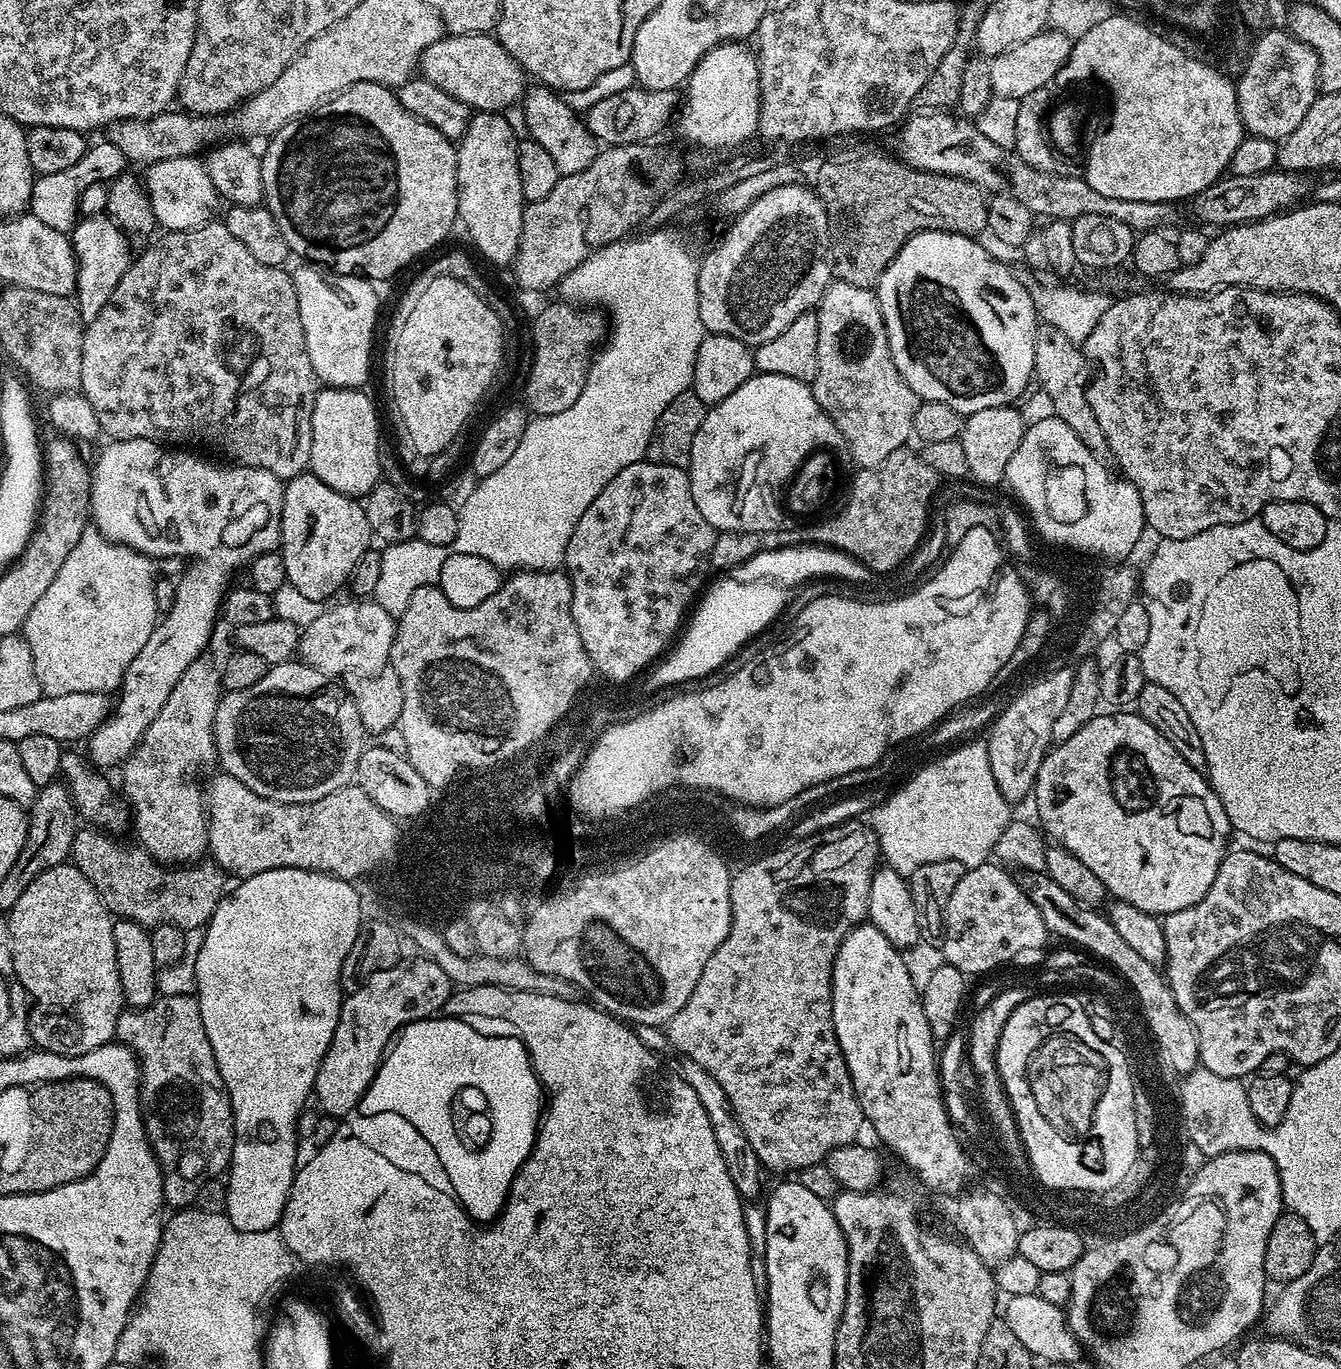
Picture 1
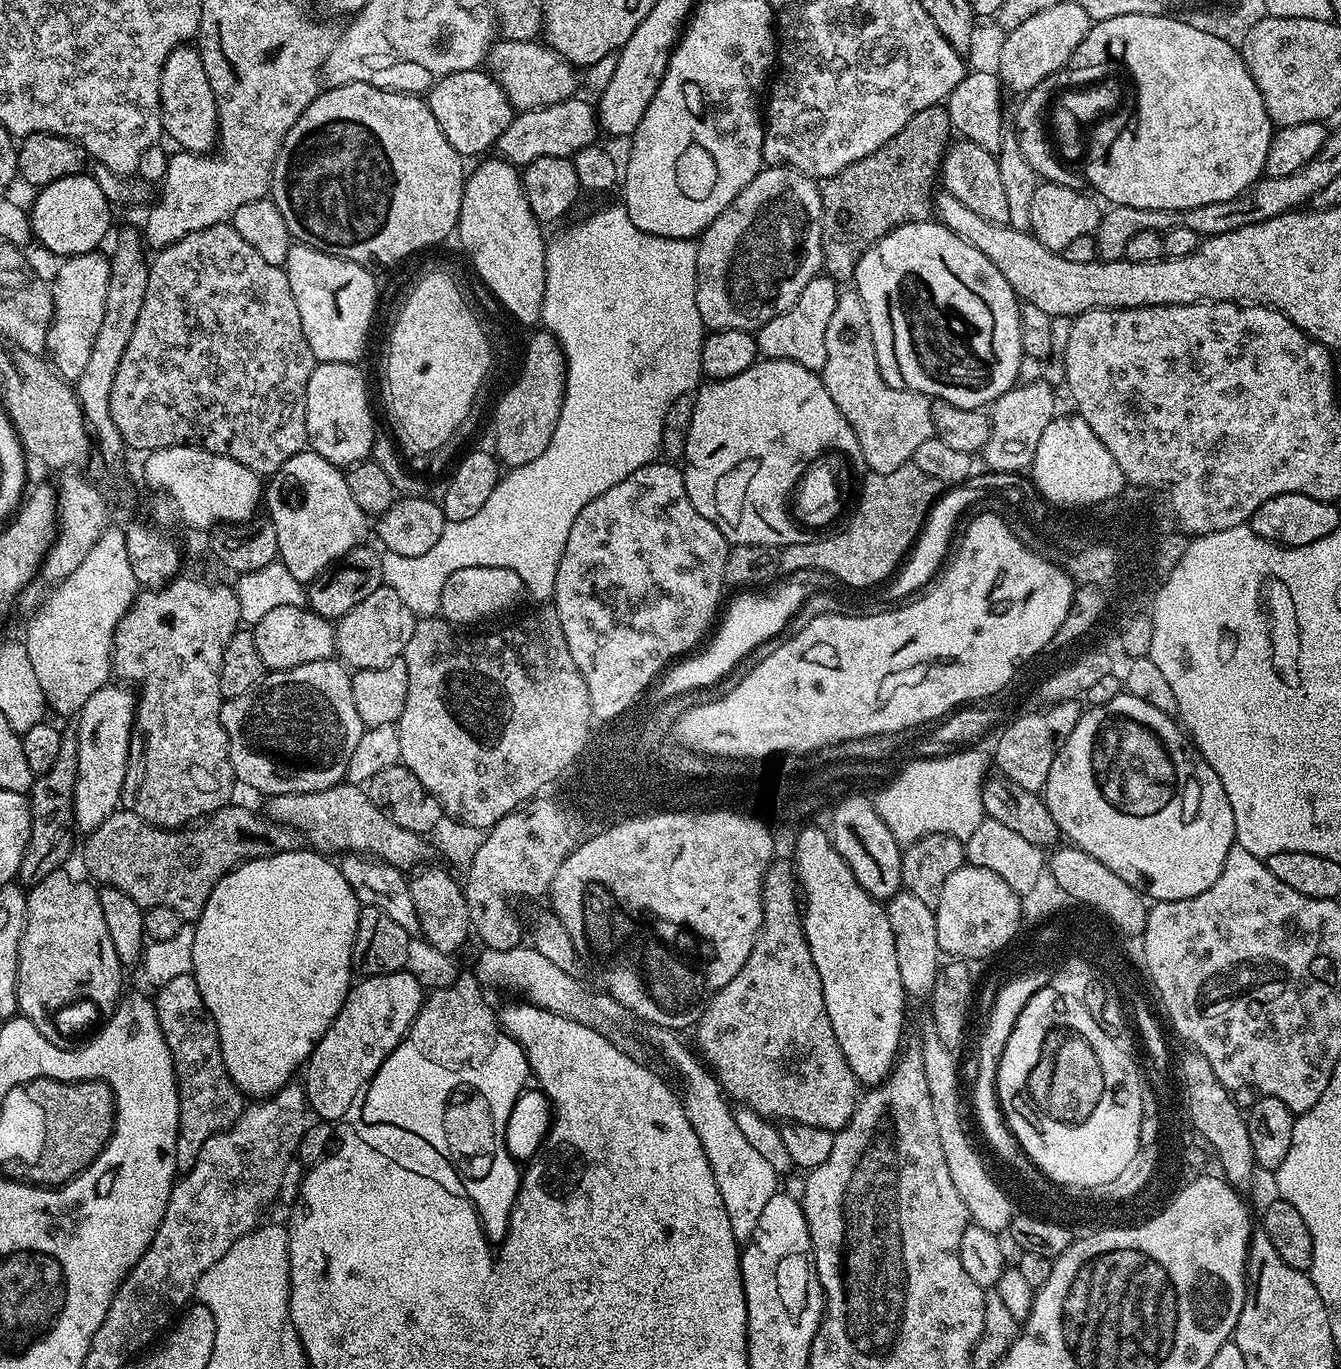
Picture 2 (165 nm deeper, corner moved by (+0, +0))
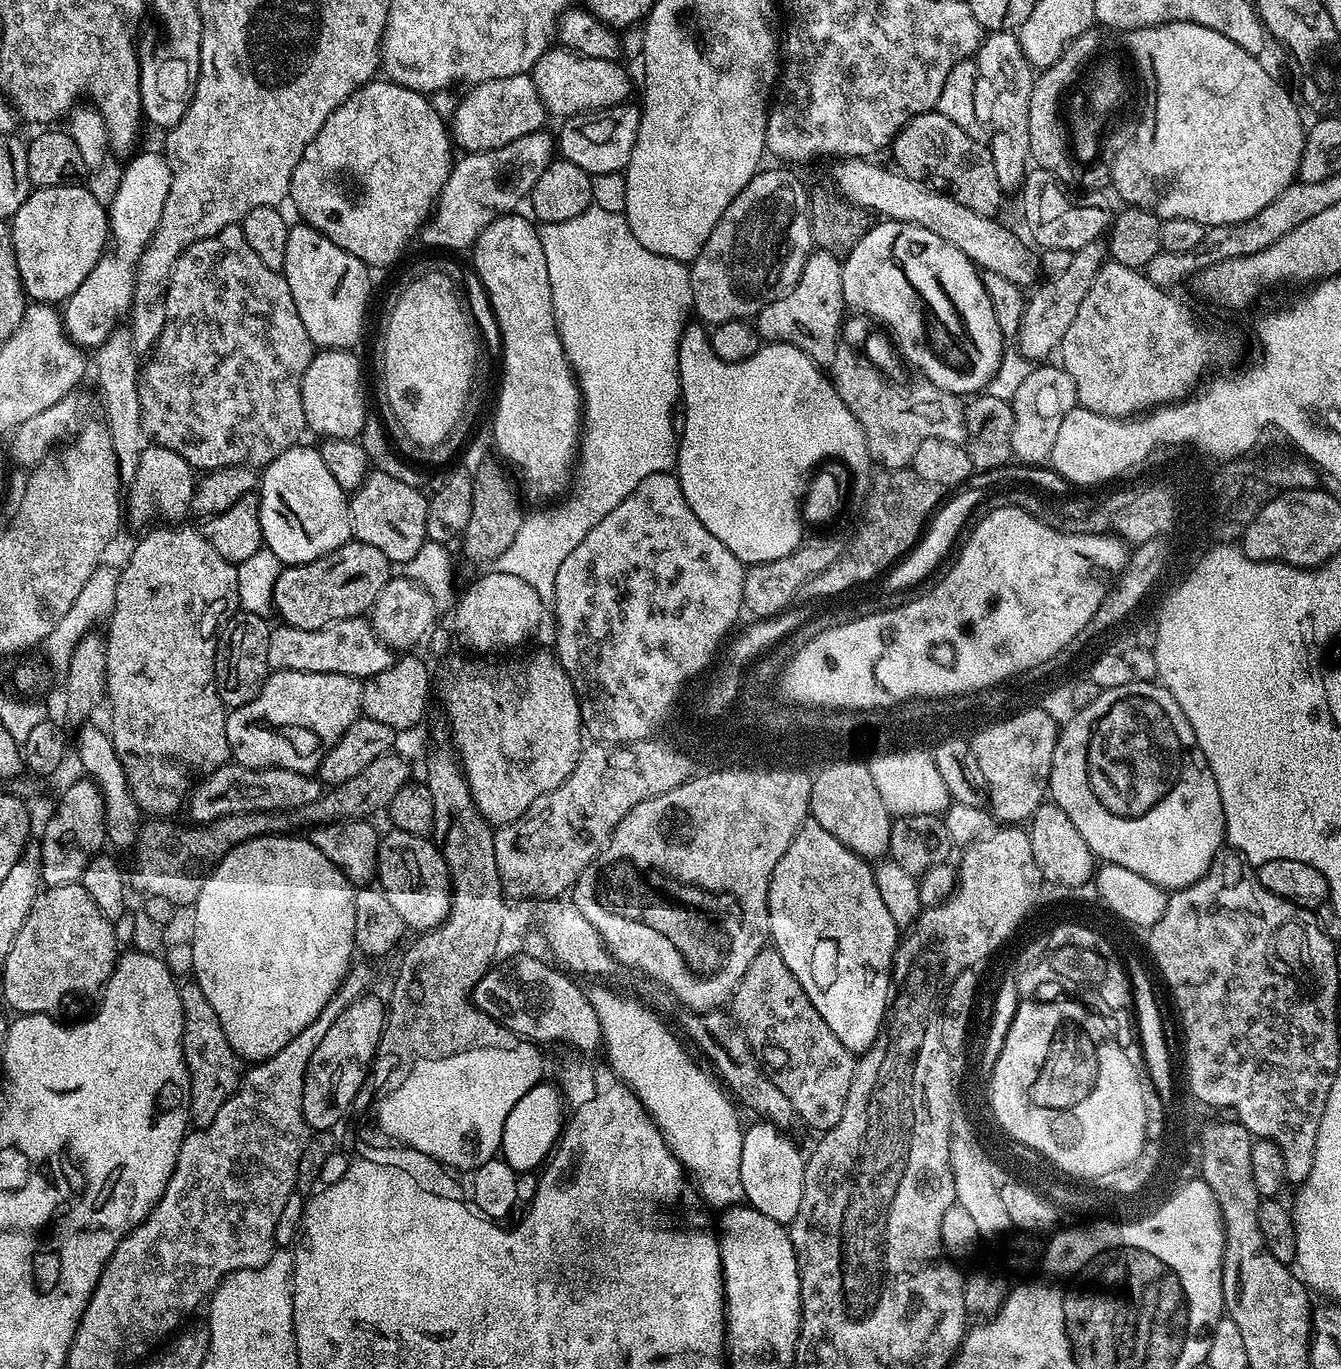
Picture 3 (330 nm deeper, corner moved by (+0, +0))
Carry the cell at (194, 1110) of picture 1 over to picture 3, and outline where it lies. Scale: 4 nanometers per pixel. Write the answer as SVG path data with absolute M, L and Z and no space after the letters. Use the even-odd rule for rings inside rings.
M195 982L184 983L179 985L179 990L184 1019L182 1050L190 1078L190 1120L196 1128L205 1128L218 1118L218 1110L222 1110L222 1106L226 1106L229 1098L240 1089L242 1061L230 1042L226 1042L222 1022L218 1022L218 1014L214 1014L214 1006L210 1006L206 994L202 994Z

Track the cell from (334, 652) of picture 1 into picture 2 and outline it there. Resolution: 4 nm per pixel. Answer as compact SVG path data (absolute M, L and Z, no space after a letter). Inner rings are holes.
M381 586L374 590L374 594L362 598L354 610L335 621L336 656L352 670L386 666L386 662L403 657L404 647L406 642L410 642L410 634L414 634L417 619L395 590Z

